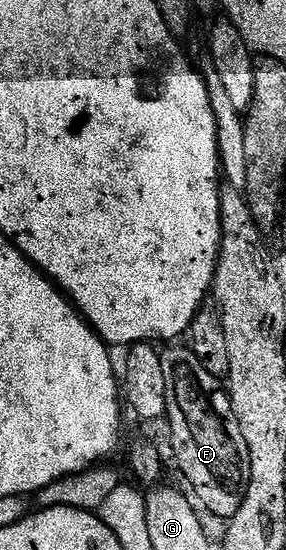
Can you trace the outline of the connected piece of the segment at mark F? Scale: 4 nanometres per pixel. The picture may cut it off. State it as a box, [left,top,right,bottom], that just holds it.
[161,345,250,520]

